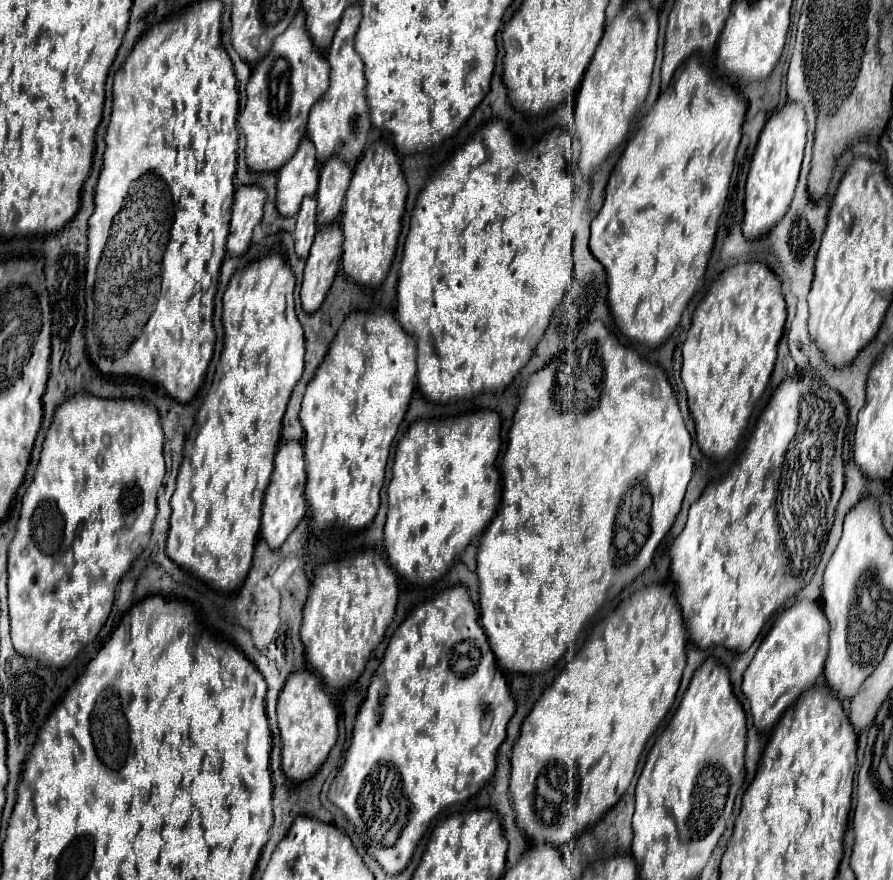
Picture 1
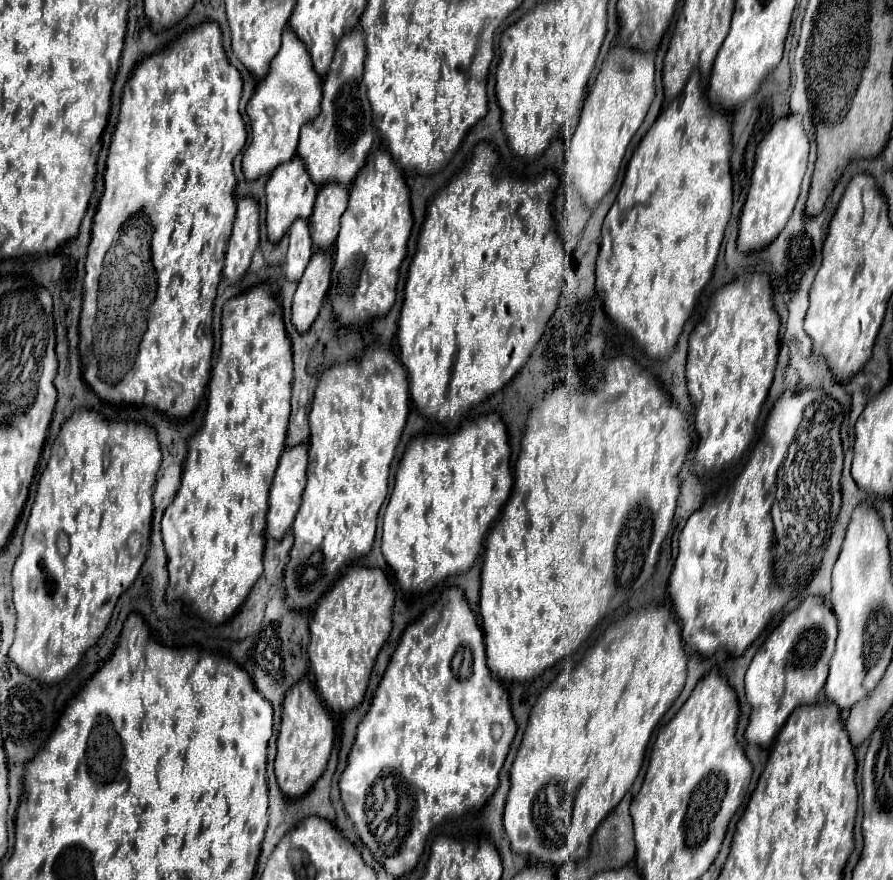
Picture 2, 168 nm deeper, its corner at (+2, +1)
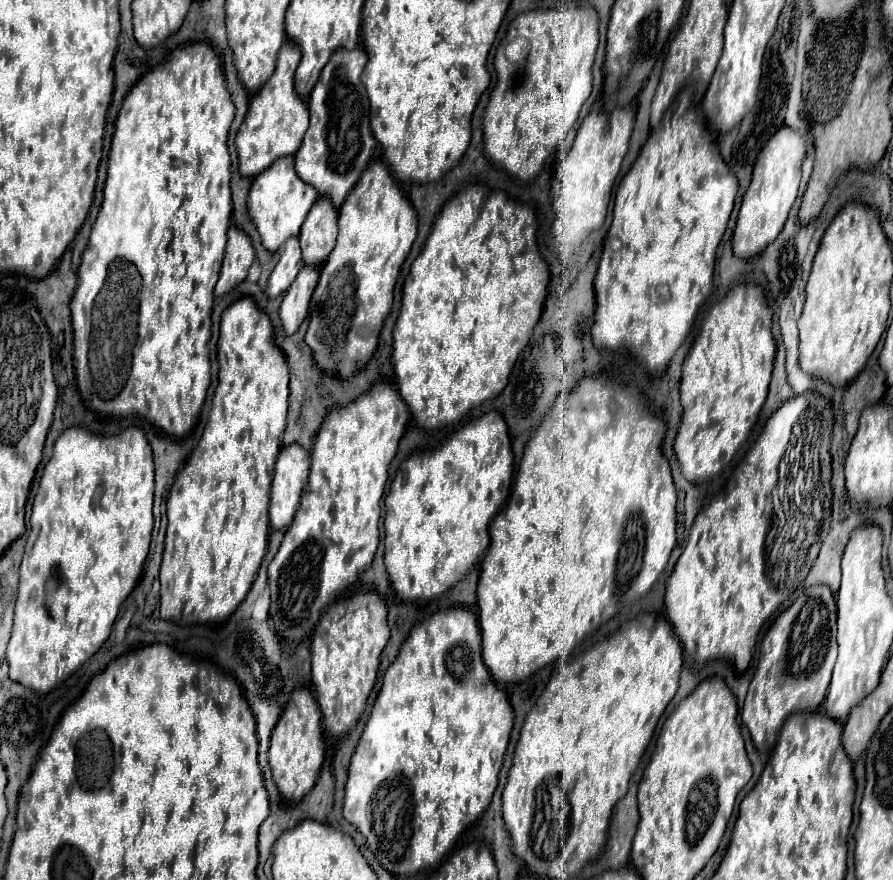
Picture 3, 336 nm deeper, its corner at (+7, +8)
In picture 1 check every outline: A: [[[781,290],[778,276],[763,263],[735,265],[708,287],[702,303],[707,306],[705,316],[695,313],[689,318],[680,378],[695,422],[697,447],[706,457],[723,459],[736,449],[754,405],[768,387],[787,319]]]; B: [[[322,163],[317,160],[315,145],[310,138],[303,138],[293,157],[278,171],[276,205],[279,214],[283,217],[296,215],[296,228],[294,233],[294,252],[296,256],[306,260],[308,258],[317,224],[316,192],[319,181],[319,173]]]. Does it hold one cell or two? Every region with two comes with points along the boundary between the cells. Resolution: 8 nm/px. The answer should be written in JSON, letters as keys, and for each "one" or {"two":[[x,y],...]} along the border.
{"A":"one","B":{"two":[[315,195],[307,195],[300,202],[296,215]]}}

